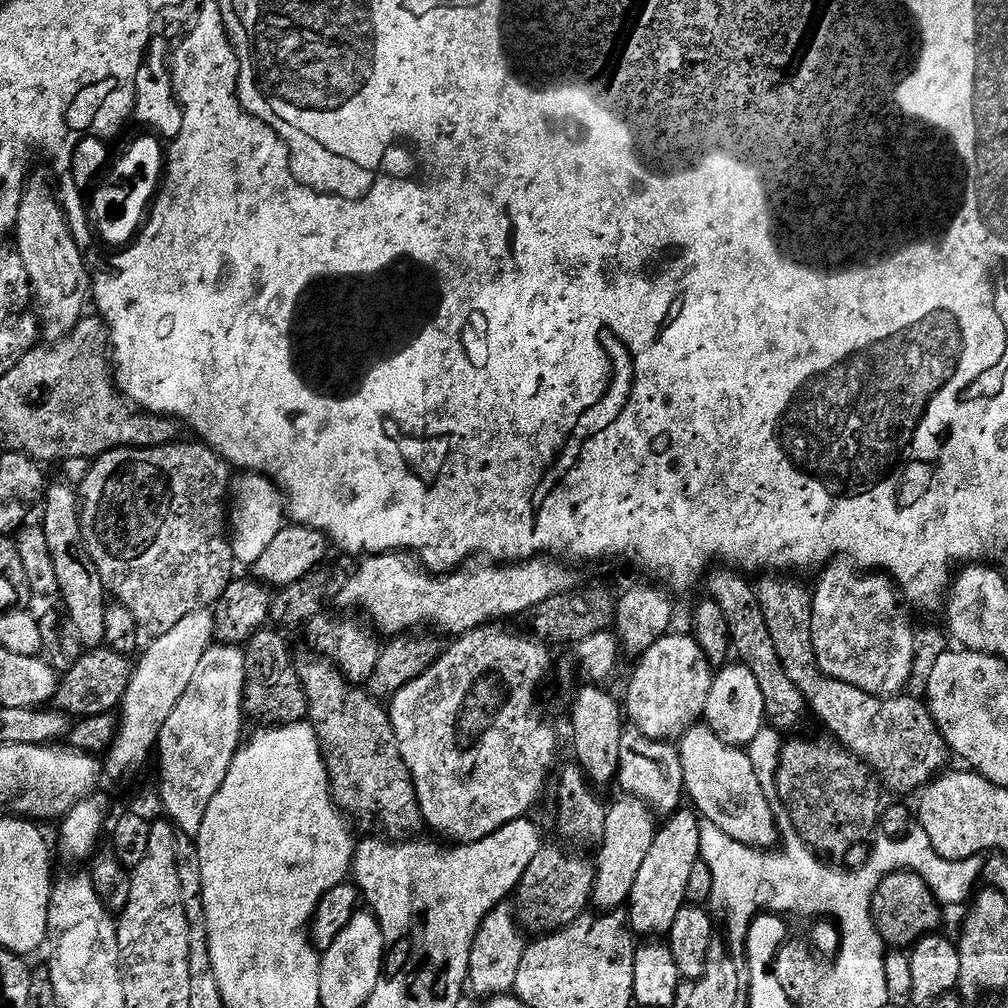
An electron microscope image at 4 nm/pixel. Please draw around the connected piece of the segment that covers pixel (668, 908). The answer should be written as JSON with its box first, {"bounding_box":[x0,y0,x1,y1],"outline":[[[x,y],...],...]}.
{"bounding_box":[630,810,702,938],"outline":[[[678,810],[667,820],[665,826],[657,831],[654,846],[650,846],[650,854],[646,854],[646,862],[642,862],[642,870],[638,870],[638,882],[634,882],[630,901],[630,919],[633,929],[644,938],[660,938],[671,933],[678,914],[686,906],[687,886],[694,864],[702,859],[700,847],[701,817],[695,811]]]}

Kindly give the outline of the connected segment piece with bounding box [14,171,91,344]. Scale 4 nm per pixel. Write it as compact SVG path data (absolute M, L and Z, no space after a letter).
M35 171L25 183L14 229L14 242L30 276L33 297L38 304L42 303L40 316L44 321L43 339L53 344L70 334L83 317L86 310L84 304L91 293L91 272L70 230L63 205L47 179L49 173L45 172Z

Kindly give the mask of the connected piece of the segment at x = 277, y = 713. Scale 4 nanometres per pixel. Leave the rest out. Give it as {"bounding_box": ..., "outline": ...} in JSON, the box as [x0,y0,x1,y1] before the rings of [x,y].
{"bounding_box":[243,630,308,726],"outline":[[[265,630],[254,634],[246,645],[246,682],[244,683],[243,709],[249,721],[257,720],[260,726],[279,726],[303,721],[308,714],[308,692],[304,688],[304,679],[300,677],[297,661],[292,661],[292,652],[288,644],[276,632]]]}

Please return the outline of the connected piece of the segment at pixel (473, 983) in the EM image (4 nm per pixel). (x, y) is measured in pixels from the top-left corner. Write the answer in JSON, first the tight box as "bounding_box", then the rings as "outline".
{"bounding_box":[468,903,526,998],"outline":[[[515,903],[497,904],[480,924],[472,943],[472,953],[468,963],[468,984],[470,992],[479,998],[491,998],[511,993],[516,987],[518,966],[522,966],[522,958],[526,947],[526,939],[520,933],[521,921],[518,919],[518,908]]]}

